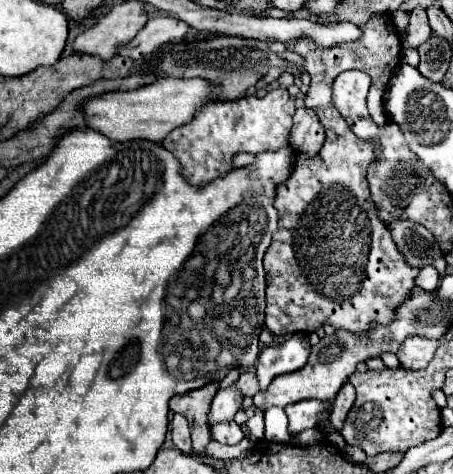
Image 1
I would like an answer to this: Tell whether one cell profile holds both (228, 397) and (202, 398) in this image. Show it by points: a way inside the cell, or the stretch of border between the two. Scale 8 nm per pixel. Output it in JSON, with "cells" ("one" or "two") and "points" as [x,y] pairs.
{"cells":"two","points":[[211,427],[209,425],[208,416],[211,410],[212,400],[214,399],[214,396],[216,395],[216,392],[219,390],[219,388]]}

